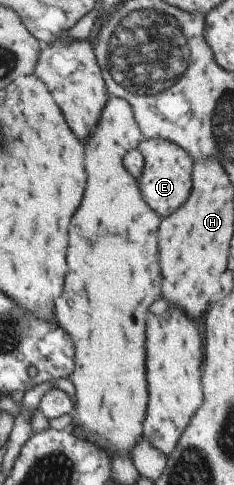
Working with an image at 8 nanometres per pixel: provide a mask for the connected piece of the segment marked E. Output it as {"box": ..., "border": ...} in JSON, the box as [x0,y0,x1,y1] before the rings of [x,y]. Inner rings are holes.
{"box":[137,138,194,219],"border":[[[162,138],[142,139],[137,146],[143,159],[142,173],[138,180],[141,198],[162,219],[168,217],[187,198],[191,186],[194,161],[177,143]]]}

